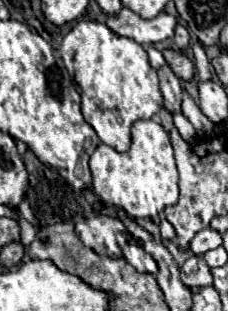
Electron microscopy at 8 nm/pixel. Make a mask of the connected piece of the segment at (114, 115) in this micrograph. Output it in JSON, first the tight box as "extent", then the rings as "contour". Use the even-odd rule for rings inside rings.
{"extent":[58,21,164,153],"contour":[[[78,21],[64,37],[58,51],[80,87],[86,123],[92,125],[102,143],[120,153],[128,151],[132,123],[138,119],[152,119],[164,103],[156,69],[150,65],[144,47],[128,37],[114,35],[104,23]]]}

